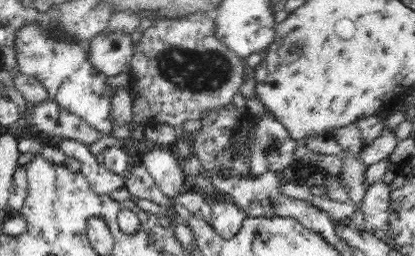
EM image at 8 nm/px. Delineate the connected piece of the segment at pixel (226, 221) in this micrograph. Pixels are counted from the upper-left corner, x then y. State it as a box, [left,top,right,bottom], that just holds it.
[211,200,248,239]

